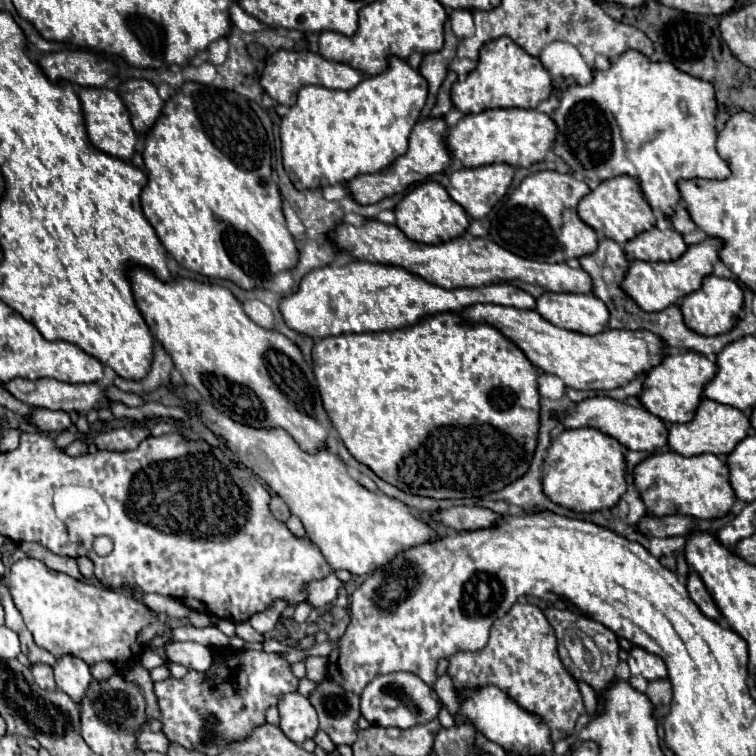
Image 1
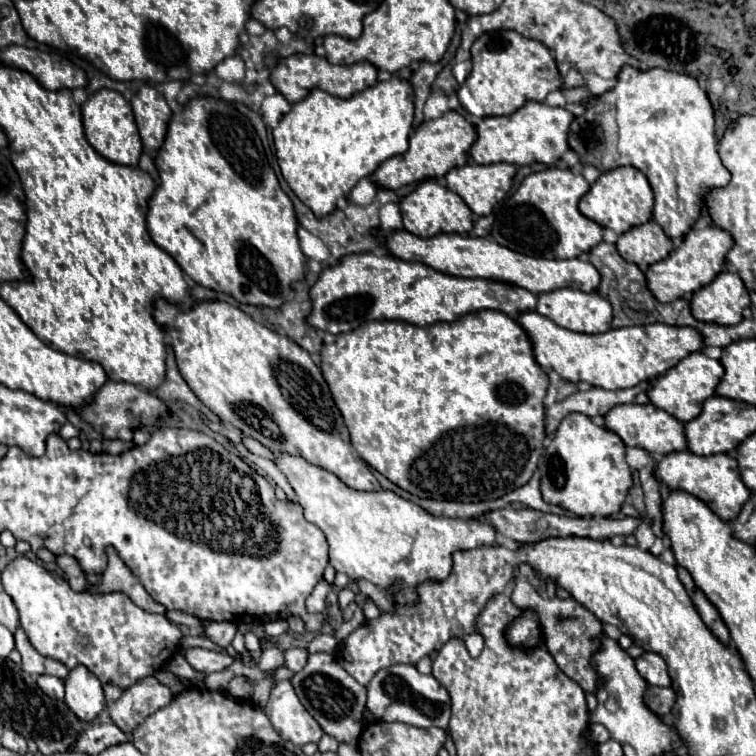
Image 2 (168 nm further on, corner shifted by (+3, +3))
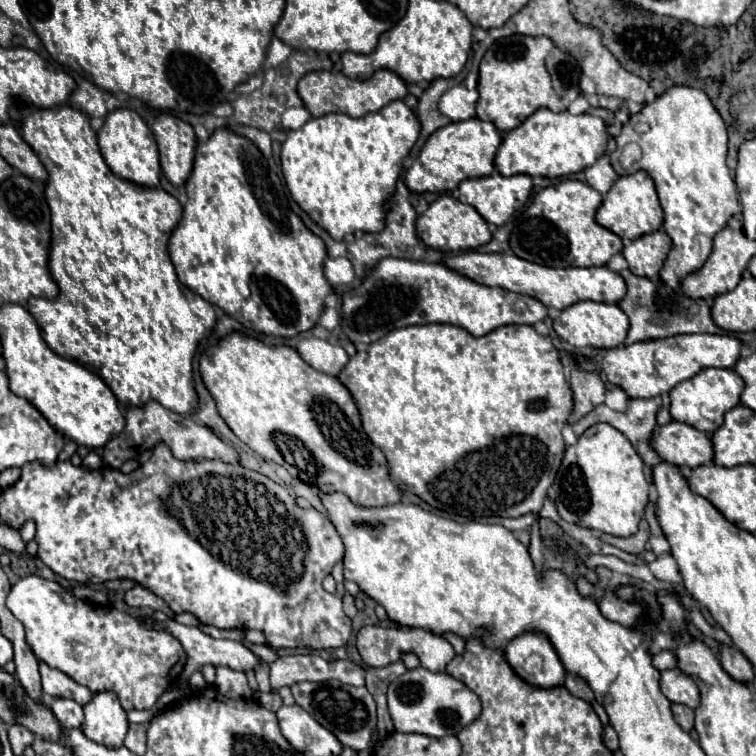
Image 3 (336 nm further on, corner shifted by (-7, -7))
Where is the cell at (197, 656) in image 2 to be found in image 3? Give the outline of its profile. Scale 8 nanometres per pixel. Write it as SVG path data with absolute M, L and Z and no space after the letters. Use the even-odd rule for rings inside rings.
M216 667L214 687L230 699L252 699L254 697L246 675L240 671L232 671L228 667Z

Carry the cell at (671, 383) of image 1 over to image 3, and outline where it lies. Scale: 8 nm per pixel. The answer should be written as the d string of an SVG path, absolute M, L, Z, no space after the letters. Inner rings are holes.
M704 369L688 381L678 383L670 391L670 415L674 421L696 427L704 433L714 433L724 423L724 413L740 403L744 381L734 369Z

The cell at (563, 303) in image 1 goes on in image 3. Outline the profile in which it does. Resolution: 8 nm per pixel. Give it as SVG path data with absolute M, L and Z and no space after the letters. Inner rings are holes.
M580 301L564 311L554 319L554 331L560 339L570 343L576 349L598 347L598 349L612 349L620 347L628 335L628 317L618 305L596 303L596 301Z

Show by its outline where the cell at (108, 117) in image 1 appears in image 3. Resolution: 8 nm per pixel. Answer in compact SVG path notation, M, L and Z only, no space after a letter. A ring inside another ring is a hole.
M116 109L106 117L106 123L98 131L98 145L106 165L112 173L124 181L142 185L142 187L158 187L160 185L160 161L158 147L152 131L144 123L144 119L130 109Z

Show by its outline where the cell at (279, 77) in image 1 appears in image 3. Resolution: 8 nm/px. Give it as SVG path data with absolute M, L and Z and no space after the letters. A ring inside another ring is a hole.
M388 69L376 71L370 79L366 81L354 81L348 79L344 73L332 73L332 71L312 71L304 75L298 83L298 95L302 97L306 109L312 113L312 117L328 115L328 113L344 113L352 117L362 117L366 113L380 111L380 107L388 105L390 101L404 99L408 95L408 85L400 75Z

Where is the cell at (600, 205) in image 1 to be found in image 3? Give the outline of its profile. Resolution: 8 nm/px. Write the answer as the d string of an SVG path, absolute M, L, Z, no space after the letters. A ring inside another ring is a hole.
M636 171L632 175L620 177L612 189L604 195L604 201L596 213L596 221L616 233L618 237L638 239L640 235L652 233L662 227L662 207L654 189L654 181L646 171Z

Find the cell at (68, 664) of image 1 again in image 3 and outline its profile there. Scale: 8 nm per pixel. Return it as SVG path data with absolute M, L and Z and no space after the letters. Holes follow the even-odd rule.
M96 693L94 699L84 705L84 735L96 743L104 743L106 747L122 747L128 719L122 709L116 693Z

